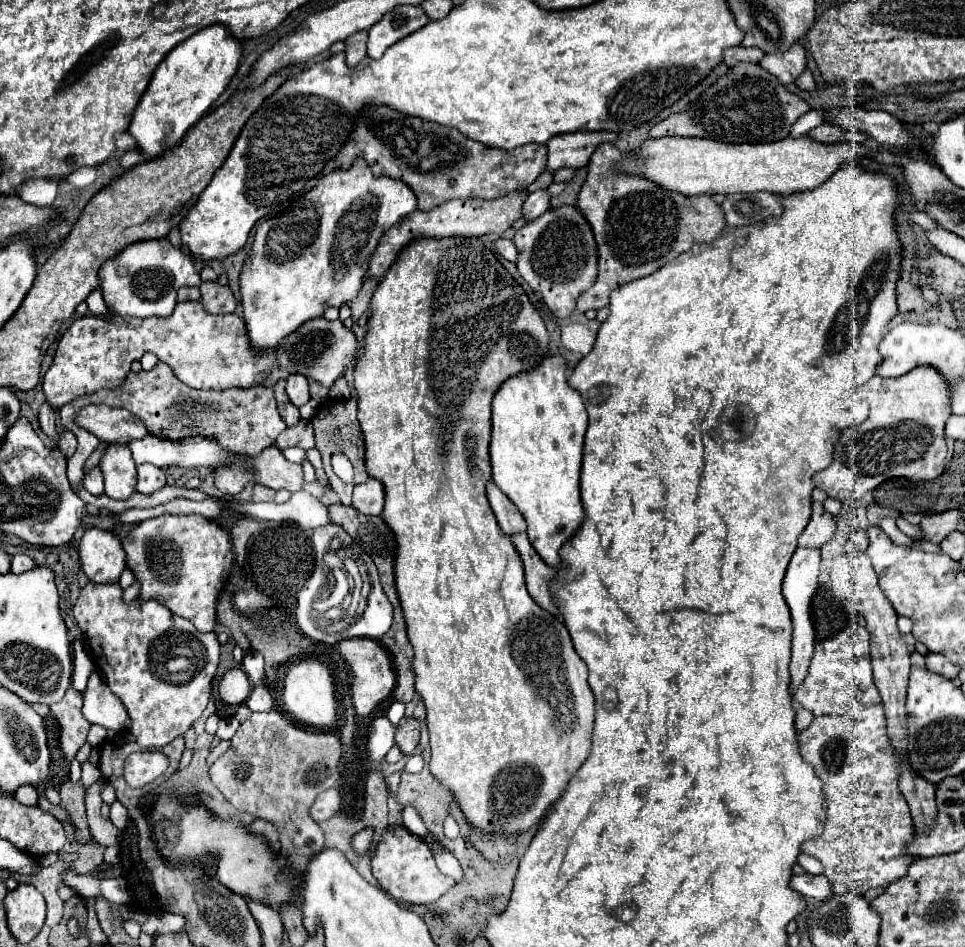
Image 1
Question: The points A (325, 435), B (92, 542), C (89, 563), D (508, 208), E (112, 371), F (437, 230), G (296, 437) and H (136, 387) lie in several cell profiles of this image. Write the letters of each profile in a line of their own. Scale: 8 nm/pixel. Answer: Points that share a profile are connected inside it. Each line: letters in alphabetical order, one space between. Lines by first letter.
A
B C
D F
E
G
H

